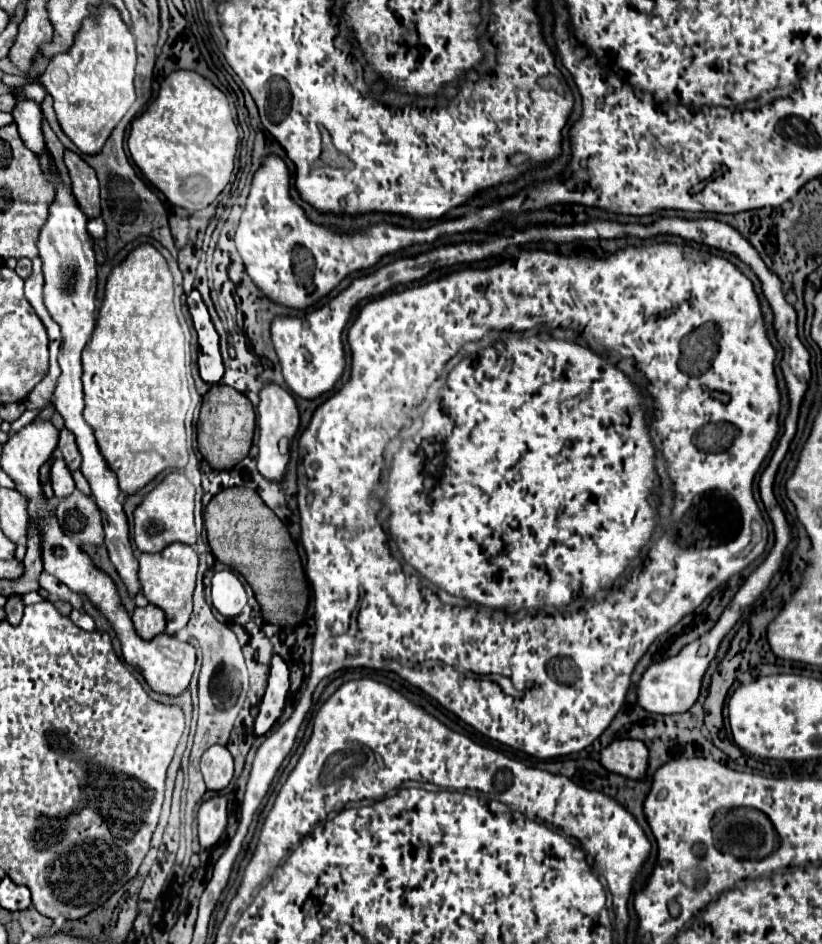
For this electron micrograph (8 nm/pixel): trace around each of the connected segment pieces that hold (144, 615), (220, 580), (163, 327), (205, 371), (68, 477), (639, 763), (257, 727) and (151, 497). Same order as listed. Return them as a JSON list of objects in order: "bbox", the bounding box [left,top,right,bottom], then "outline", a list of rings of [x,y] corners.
[{"bbox":[132,604,166,640],"outline":[[[148,604],[144,608],[136,608],[132,614],[132,622],[134,622],[134,630],[142,640],[152,640],[154,636],[162,634],[166,628],[166,620],[164,620],[164,612],[160,612],[160,608]]]},{"bbox":[212,570,246,618],"outline":[[[232,570],[216,572],[212,578],[212,606],[224,618],[236,618],[246,606],[246,592]]]},{"bbox":[82,244,190,496],"outline":[[[150,244],[138,246],[122,264],[112,270],[106,284],[106,296],[100,306],[100,318],[90,344],[82,354],[82,382],[86,398],[84,418],[92,426],[98,448],[108,468],[116,474],[120,490],[126,496],[132,496],[150,484],[162,470],[184,468],[188,462],[184,428],[184,416],[190,406],[186,346],[174,312],[172,296],[172,274],[164,256]]]},{"bbox":[198,326,224,384],"outline":[[[204,326],[210,330],[208,334],[200,332],[200,346],[198,346],[198,368],[200,368],[200,378],[208,384],[218,384],[224,374],[224,362],[220,356],[220,348],[216,338],[212,338],[212,328],[214,326]]]},{"bbox":[50,452,76,498],"outline":[[[60,452],[54,454],[52,464],[50,464],[50,484],[52,484],[52,490],[54,490],[56,498],[64,498],[64,496],[72,494],[72,490],[76,490],[72,474],[70,474],[70,470],[68,470]]]},{"bbox":[600,740,648,780],"outline":[[[614,740],[600,752],[600,764],[610,772],[640,780],[648,768],[648,748],[640,740]]]},{"bbox":[254,656,290,736],"outline":[[[274,656],[272,668],[270,668],[270,678],[268,678],[268,688],[262,698],[260,712],[254,720],[254,736],[266,734],[276,724],[276,720],[282,716],[288,690],[290,690],[288,666],[280,656]]]},{"bbox":[134,472,196,554],"outline":[[[182,472],[168,474],[134,510],[134,542],[140,552],[156,554],[172,542],[196,546],[194,528],[194,486]]]}]

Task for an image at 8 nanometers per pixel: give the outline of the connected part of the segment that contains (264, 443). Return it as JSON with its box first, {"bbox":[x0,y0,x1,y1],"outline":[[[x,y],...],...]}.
{"bbox":[256,384,300,482],"outline":[[[278,384],[264,386],[264,390],[260,390],[260,404],[256,410],[256,422],[258,422],[258,430],[260,430],[258,472],[270,482],[282,482],[284,474],[286,474],[288,460],[290,460],[290,442],[300,426],[298,408],[296,408],[292,394],[286,392],[284,388],[280,388]]]}

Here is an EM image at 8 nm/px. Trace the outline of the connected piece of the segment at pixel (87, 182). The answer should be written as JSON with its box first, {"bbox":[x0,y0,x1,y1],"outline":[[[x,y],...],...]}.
{"bbox":[64,152,100,218],"outline":[[[66,152],[64,160],[70,170],[72,192],[80,204],[80,210],[88,218],[100,216],[100,186],[98,186],[96,172],[74,152]]]}

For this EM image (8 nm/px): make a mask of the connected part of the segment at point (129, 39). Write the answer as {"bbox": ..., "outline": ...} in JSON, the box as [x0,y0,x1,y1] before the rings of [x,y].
{"bbox":[5,4,136,154],"outline":[[[104,4],[100,8],[92,8],[96,18],[86,18],[80,32],[76,34],[74,46],[66,52],[56,56],[46,72],[35,80],[25,76],[5,74],[5,85],[9,88],[22,86],[23,84],[38,83],[48,90],[48,94],[54,98],[54,110],[58,124],[62,132],[76,144],[76,148],[84,154],[98,154],[104,146],[104,142],[110,138],[116,124],[122,120],[122,116],[128,112],[128,108],[134,104],[134,66],[136,66],[136,48],[134,48],[134,36],[130,34],[128,26],[122,22],[120,12],[112,4]]]}

